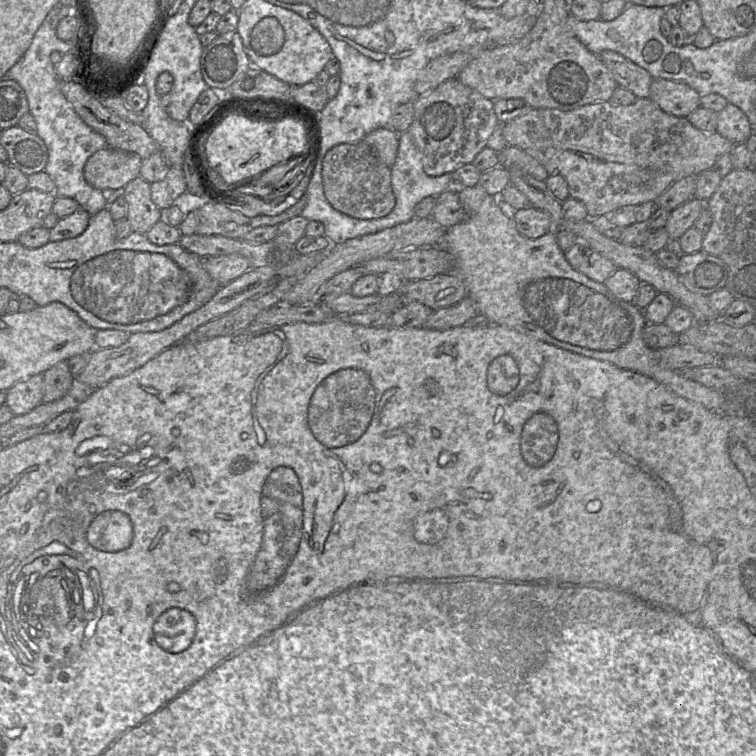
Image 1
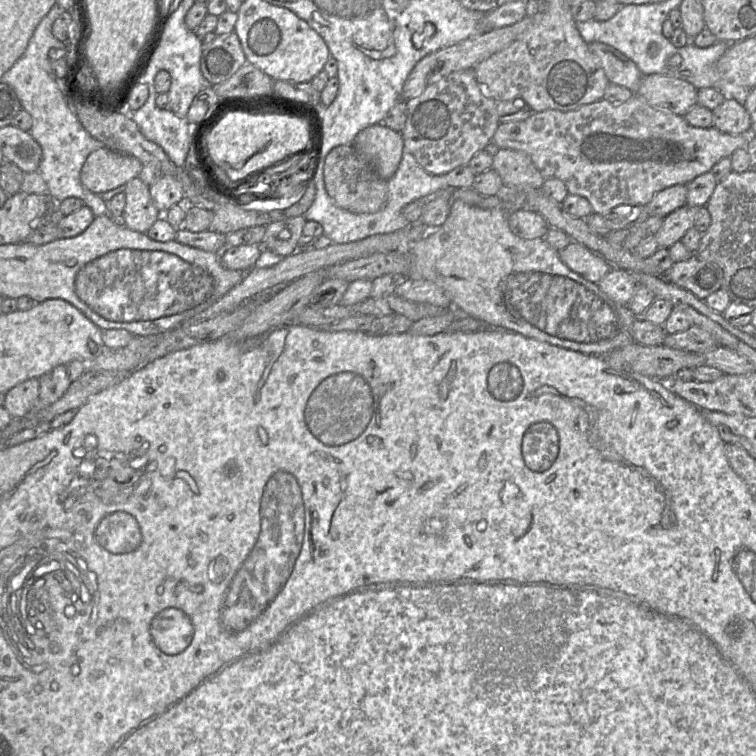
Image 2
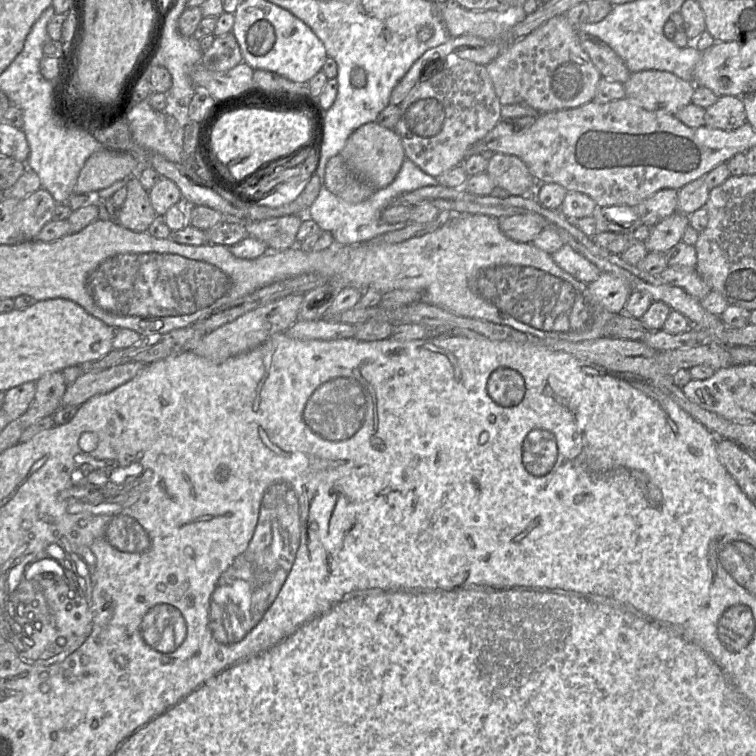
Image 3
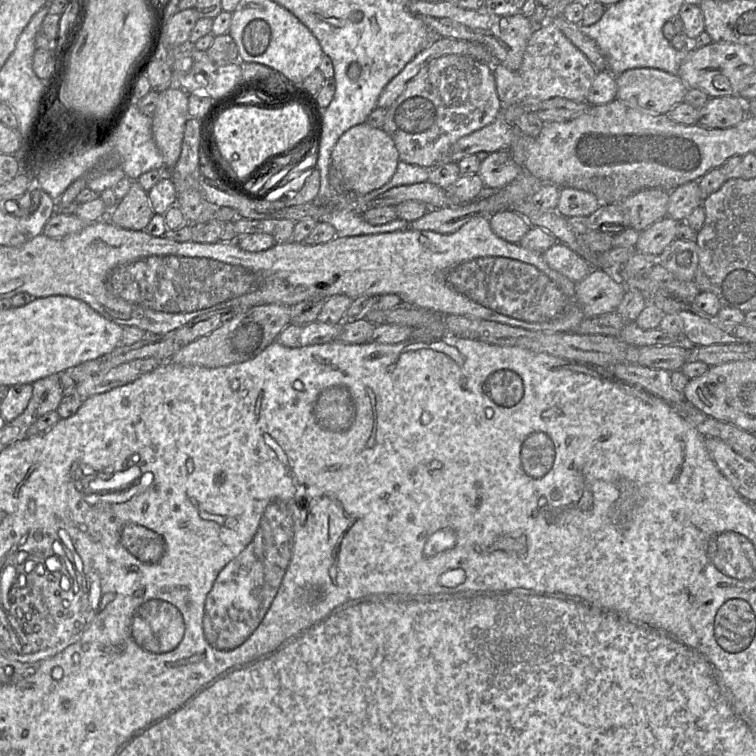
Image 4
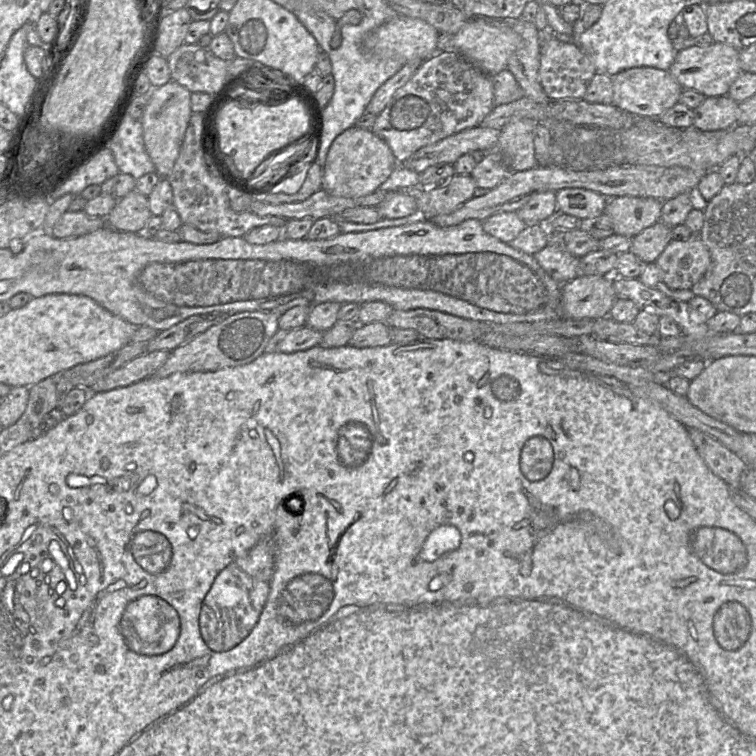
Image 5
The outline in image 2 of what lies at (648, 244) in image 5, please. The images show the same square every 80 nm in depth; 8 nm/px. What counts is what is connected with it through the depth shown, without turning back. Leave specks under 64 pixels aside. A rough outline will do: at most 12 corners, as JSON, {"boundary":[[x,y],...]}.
{"boundary":[[684,205],[663,219],[659,248],[681,241],[700,207]]}

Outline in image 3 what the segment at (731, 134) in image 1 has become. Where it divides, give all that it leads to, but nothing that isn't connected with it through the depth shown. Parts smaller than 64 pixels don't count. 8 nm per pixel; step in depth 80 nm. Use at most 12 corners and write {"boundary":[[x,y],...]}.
{"boundary":[[720,96],[705,126],[735,130],[747,122],[742,97]]}

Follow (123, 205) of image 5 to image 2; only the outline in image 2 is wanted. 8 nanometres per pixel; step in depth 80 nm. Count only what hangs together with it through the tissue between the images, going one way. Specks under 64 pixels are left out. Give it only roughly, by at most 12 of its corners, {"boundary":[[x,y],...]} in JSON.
{"boundary":[[139,177],[125,184],[125,226],[146,233],[163,214]]}

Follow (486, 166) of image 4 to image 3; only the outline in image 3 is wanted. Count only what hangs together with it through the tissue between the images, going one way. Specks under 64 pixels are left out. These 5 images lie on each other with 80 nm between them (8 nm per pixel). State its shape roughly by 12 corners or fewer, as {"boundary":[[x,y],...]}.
{"boundary":[[495,153],[486,173],[509,196],[537,187],[527,165],[514,155]]}

